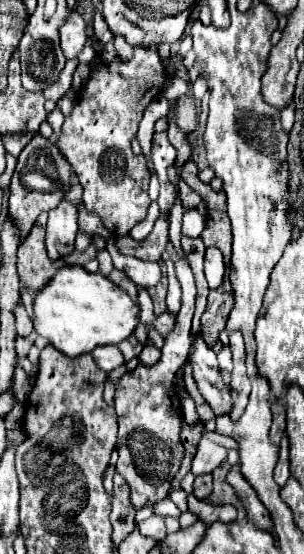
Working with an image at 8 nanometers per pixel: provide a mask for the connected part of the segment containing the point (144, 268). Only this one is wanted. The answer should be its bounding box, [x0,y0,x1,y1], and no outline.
[108,240,160,288]

